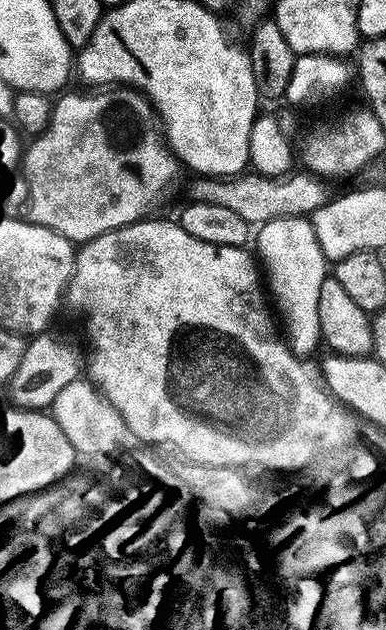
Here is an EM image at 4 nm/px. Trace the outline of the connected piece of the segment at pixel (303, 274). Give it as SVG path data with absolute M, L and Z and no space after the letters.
M309 218L277 219L271 223L261 224L259 231L262 232L259 235L257 232L256 235L256 243L258 239L256 255L260 260L261 270L264 272L264 279L268 284L269 294L272 296L273 306L276 311L276 306L278 306L279 313L286 318L286 327L290 330L291 340L289 339L289 342L292 344L293 350L299 356L307 357L306 355L312 354L317 349L318 343L320 345L323 340L322 326L320 325L320 289L328 278L326 254L324 249L320 249L320 241L316 237L316 229Z

